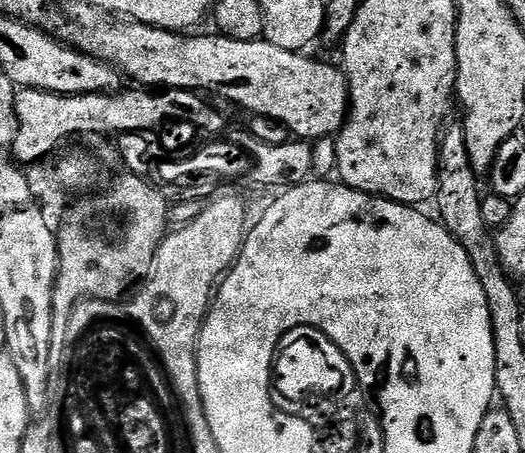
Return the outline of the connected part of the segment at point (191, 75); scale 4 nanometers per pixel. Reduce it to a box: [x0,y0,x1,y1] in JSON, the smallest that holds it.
[57,17,351,141]

